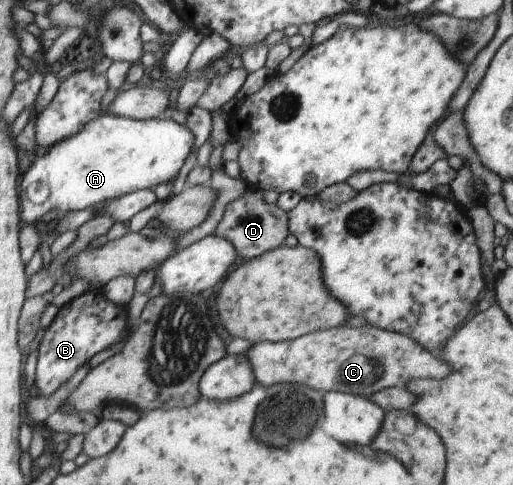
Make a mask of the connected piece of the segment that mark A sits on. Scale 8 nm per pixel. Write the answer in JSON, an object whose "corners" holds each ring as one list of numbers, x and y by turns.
{"corners":[[101,113,99,119,85,123,85,127,59,143,49,151,38,152,22,181,22,218,27,225,40,220,49,211,59,211,60,216,69,211,93,208,103,201,109,201,134,191,151,191,162,183,175,180,186,159,194,150,195,135,185,125,168,116,148,120,134,120,115,114]]}

